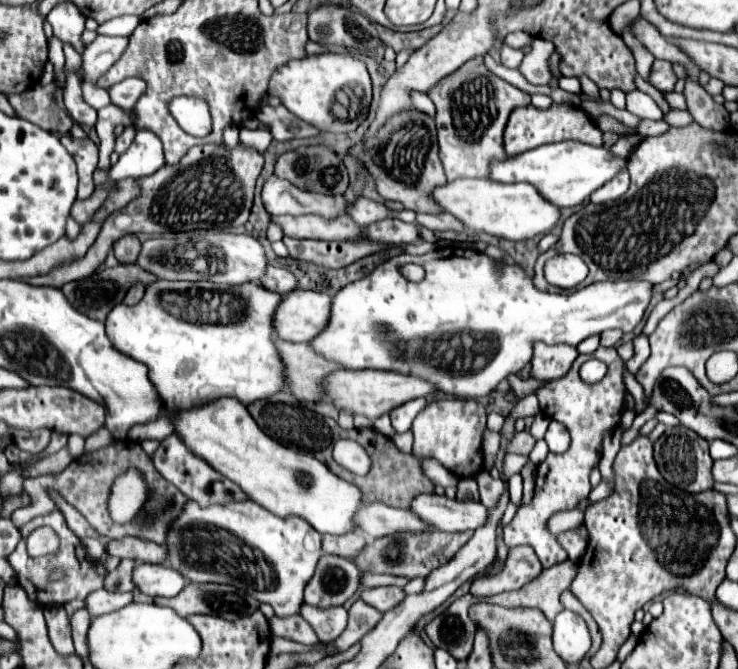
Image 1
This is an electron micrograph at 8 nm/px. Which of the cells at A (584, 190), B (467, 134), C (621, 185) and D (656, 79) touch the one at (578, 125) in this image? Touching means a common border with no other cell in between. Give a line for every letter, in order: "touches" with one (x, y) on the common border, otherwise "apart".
A: touches (557, 141)
B: touches (506, 125)
C: apart
D: apart

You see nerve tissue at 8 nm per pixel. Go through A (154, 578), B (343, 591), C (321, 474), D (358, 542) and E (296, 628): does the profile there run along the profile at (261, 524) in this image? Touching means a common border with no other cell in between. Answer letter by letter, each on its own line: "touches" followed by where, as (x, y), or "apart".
A: touches (178, 571)
B: touches (311, 578)
C: touches (285, 517)
D: touches (321, 544)
E: touches (286, 617)

